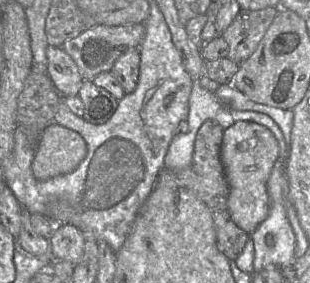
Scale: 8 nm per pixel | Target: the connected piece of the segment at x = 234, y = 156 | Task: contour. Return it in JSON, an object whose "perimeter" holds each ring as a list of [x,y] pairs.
{"perimeter":[[[238,121],[223,132],[221,162],[229,187],[229,214],[233,222],[250,235],[269,214],[267,181],[278,157],[278,142],[273,133],[262,125]]]}

